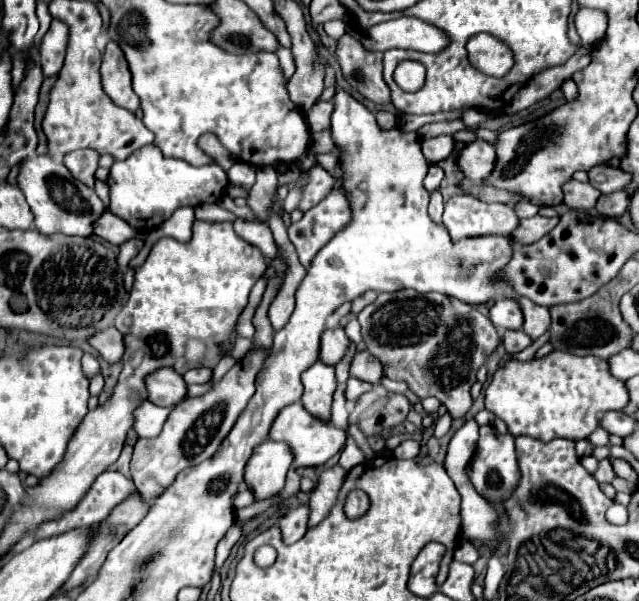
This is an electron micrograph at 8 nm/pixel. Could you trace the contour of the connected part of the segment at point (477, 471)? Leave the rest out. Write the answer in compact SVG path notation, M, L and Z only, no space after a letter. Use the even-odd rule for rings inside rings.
M481 426L477 450L469 464L469 478L485 500L501 502L509 498L519 480L519 468L515 466L515 438L511 434L499 434L493 426Z

